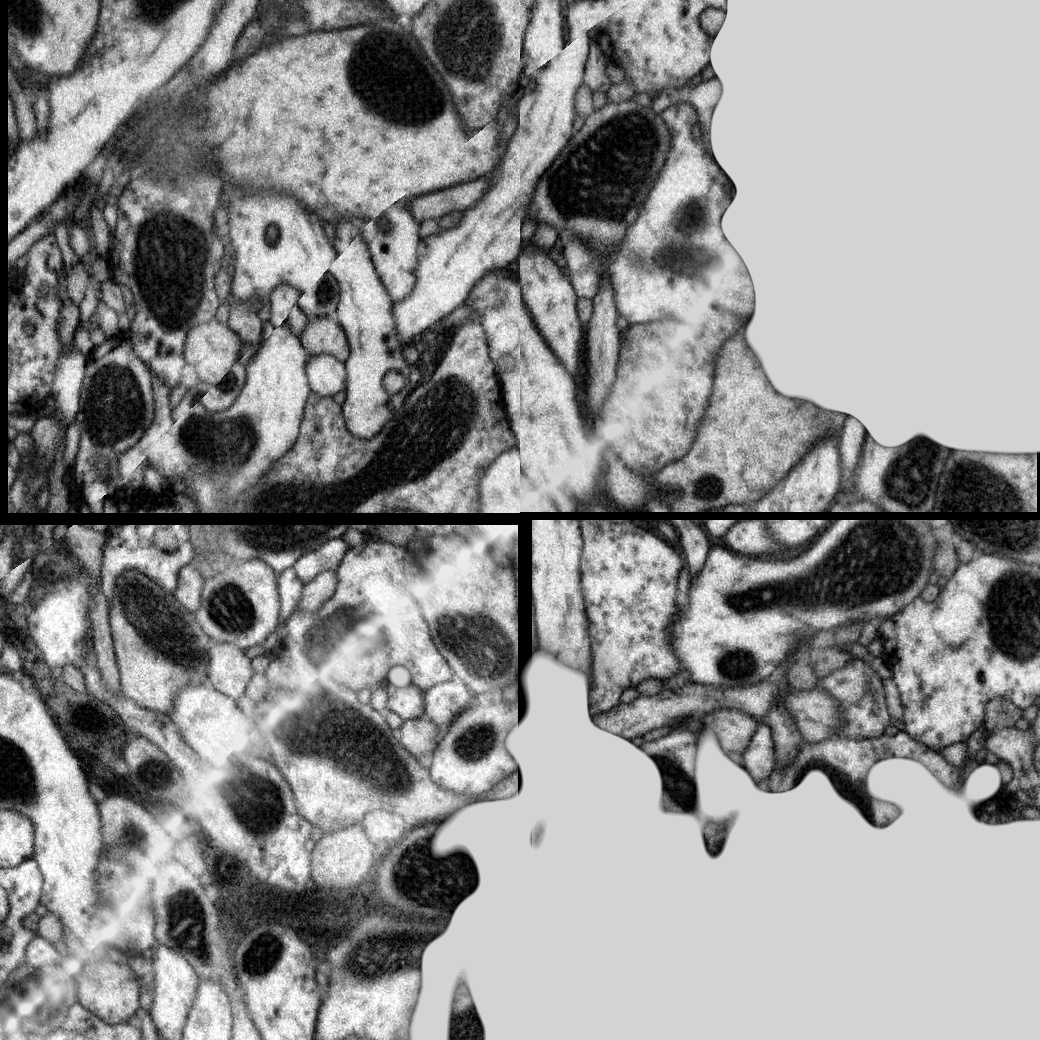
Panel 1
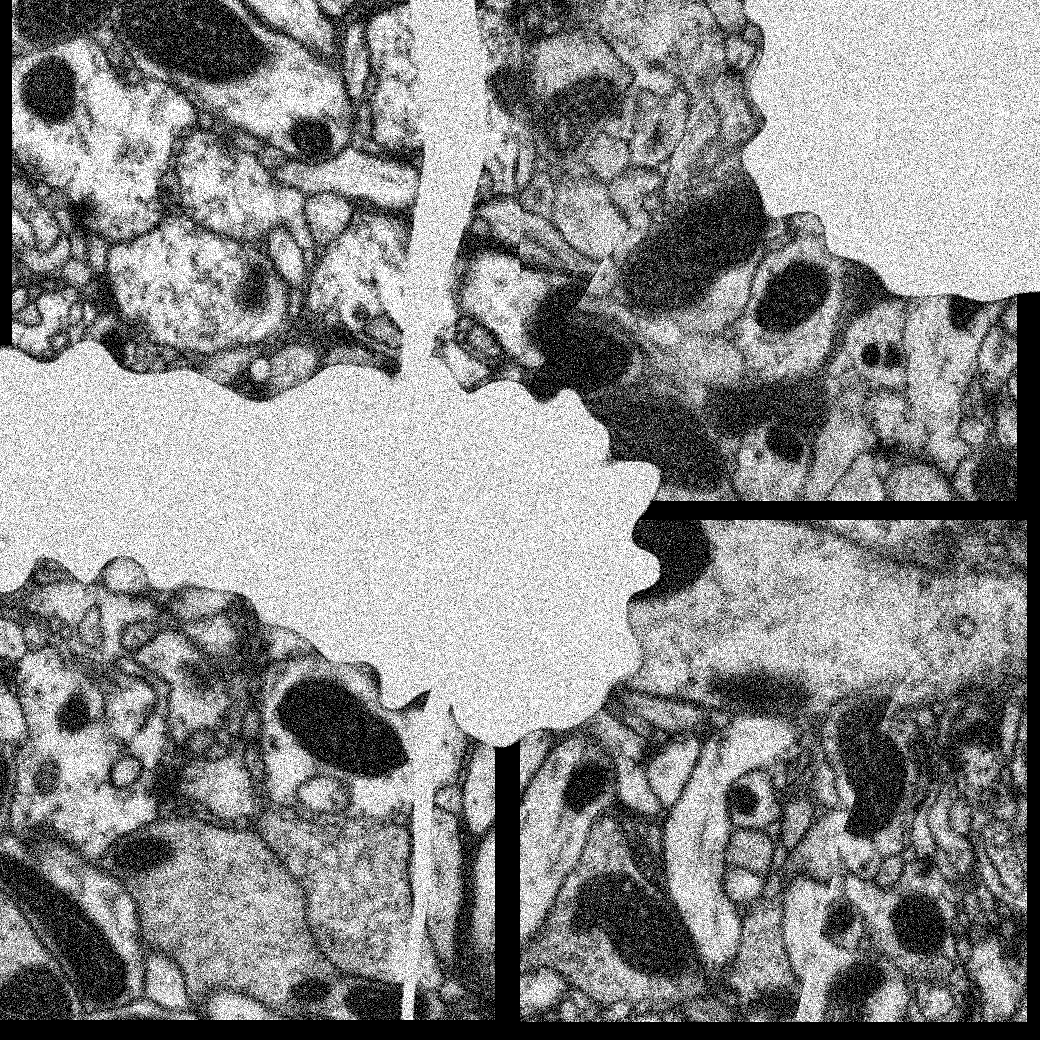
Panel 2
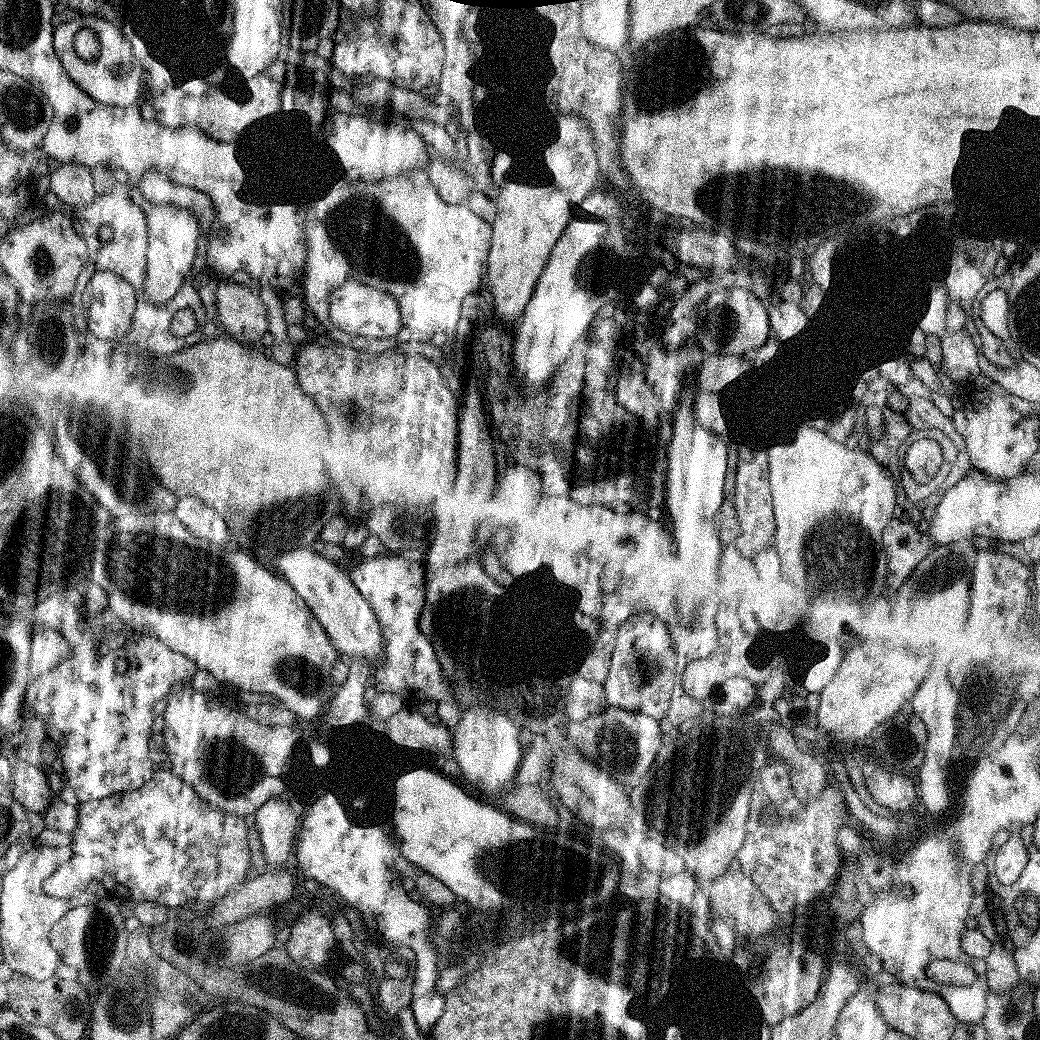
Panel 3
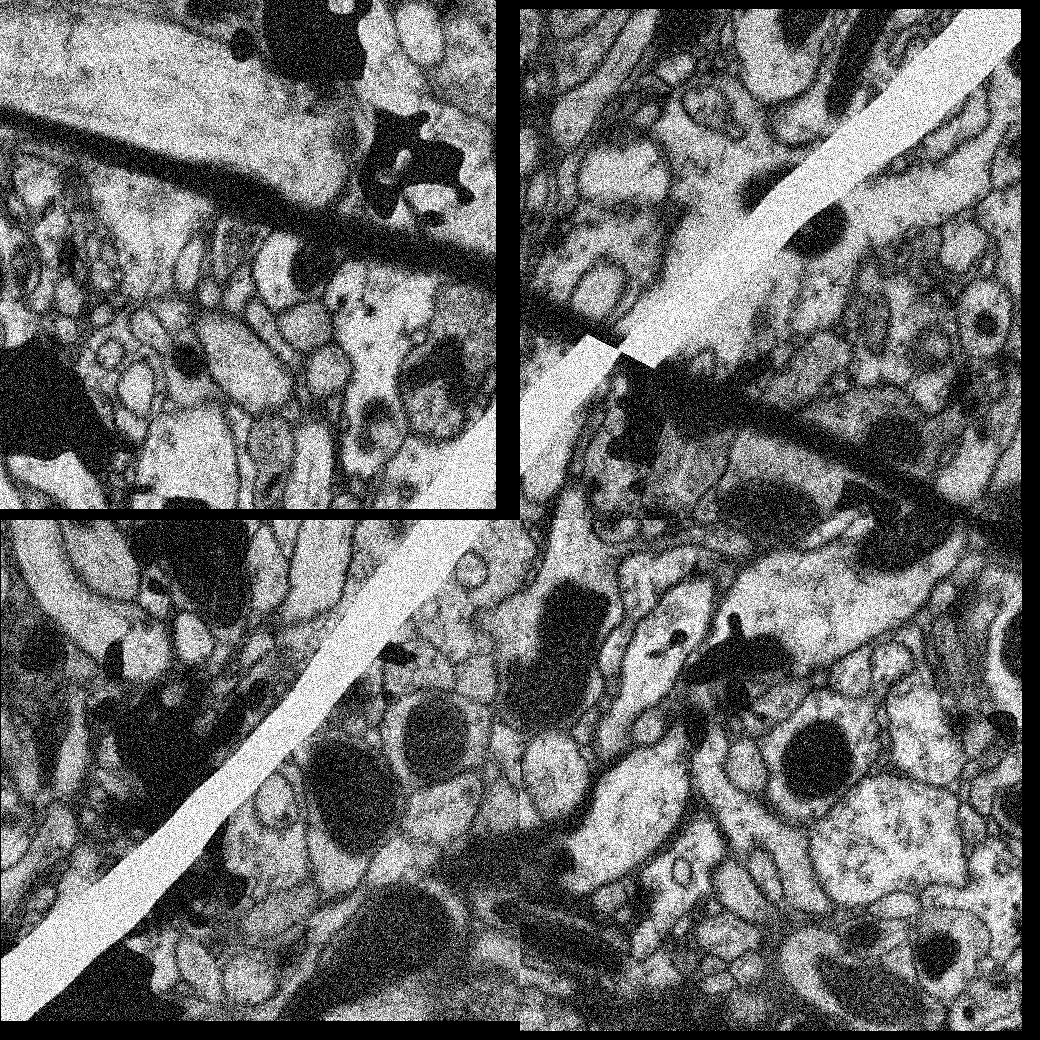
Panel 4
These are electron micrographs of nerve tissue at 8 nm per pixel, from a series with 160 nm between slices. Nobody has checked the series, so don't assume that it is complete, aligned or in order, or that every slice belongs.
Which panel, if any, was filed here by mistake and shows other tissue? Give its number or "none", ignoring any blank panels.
none

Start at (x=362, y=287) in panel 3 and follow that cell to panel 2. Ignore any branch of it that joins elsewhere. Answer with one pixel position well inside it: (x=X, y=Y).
(x=325, y=794)

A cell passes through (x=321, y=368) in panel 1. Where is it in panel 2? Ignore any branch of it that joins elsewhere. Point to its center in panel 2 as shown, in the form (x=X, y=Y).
(x=740, y=885)

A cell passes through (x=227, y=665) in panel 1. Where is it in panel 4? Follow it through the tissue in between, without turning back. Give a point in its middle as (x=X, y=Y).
(x=193, y=639)

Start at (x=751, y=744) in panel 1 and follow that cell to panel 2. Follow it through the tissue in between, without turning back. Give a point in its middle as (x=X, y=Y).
(x=227, y=191)

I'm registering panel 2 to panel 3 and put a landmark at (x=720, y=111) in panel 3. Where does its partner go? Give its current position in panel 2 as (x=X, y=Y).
(x=724, y=595)

